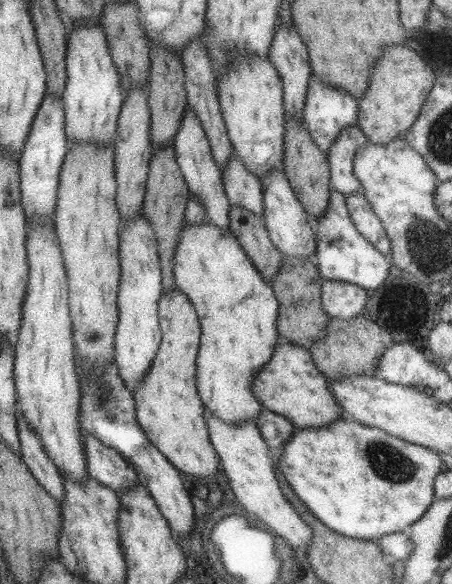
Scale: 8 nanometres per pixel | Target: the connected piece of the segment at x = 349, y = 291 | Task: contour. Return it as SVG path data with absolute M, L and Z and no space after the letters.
M321 279L321 307L335 318L355 318L363 314L367 293L351 282Z

